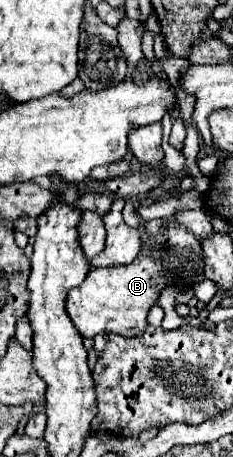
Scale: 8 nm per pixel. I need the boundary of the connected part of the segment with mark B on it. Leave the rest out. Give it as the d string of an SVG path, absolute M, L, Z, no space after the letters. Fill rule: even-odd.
M138 255L134 259L134 263L130 265L120 265L120 267L104 267L104 269L90 269L90 273L86 275L86 279L82 281L82 285L70 289L68 297L66 297L66 313L72 317L72 323L74 327L80 331L82 337L94 337L102 331L112 331L112 333L118 333L122 337L136 337L136 335L142 335L142 331L146 329L146 315L150 311L150 307L158 301L160 297L160 291L168 285L166 279L162 277L164 275L164 269L170 269L170 267L182 267L180 265L182 261L172 257L170 255L170 261L162 263L158 259L152 259L148 255Z

